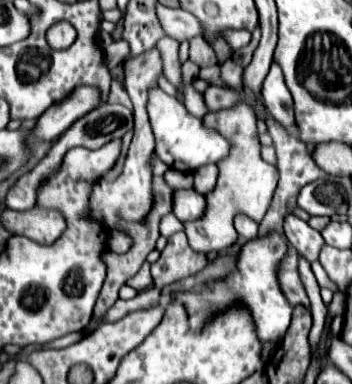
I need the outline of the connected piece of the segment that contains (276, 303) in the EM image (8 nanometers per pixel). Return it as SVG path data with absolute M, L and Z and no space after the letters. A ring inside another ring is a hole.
M268 234L260 240L246 242L240 252L238 272L234 272L222 280L208 282L206 286L202 286L200 292L176 292L176 294L172 294L172 298L184 300L184 304L188 306L192 326L196 330L200 326L204 326L206 320L214 312L224 310L226 306L232 306L234 302L244 302L252 310L252 318L256 322L260 342L280 342L280 338L284 338L284 334L290 326L290 318L292 318L292 306L284 298L278 278L276 278L278 264L284 258L284 254L286 254L286 246L278 234Z

